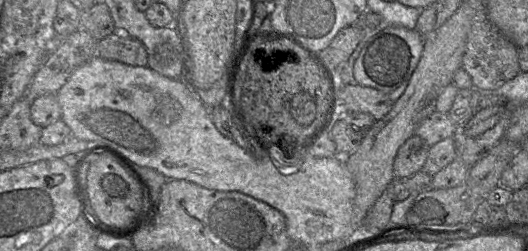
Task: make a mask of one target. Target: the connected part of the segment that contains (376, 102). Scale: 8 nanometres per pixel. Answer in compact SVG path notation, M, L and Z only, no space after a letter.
M334 84L334 108L337 115L337 107L339 106L343 112L354 111L363 112L371 115L375 121L382 119L391 110L393 102L390 100L388 94L383 93L371 87L354 85L338 86Z

